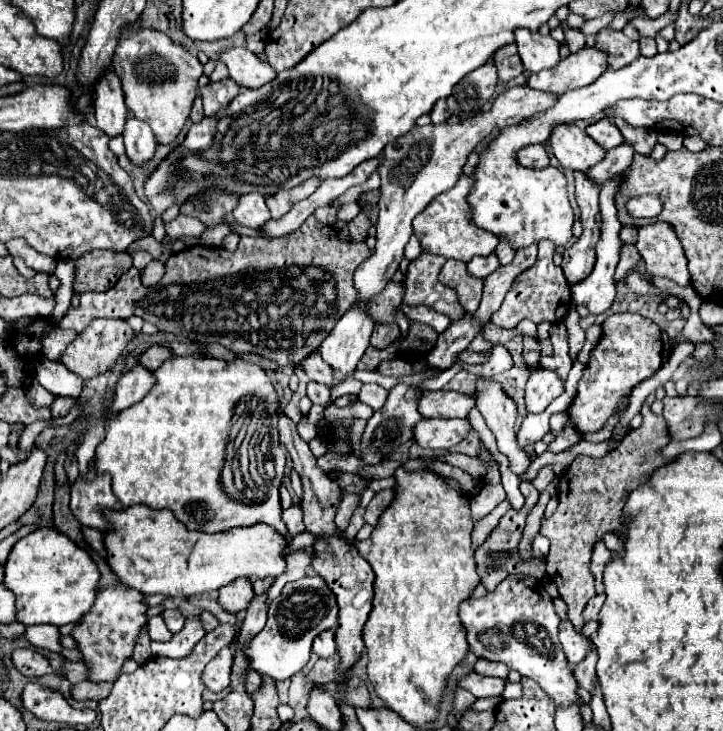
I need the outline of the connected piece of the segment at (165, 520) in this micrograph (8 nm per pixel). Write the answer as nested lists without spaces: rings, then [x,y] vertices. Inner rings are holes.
[[[131,506],[123,510],[103,510],[111,528],[103,534],[107,566],[117,580],[143,594],[195,596],[227,586],[235,578],[265,578],[285,572],[285,550],[289,542],[271,526],[253,524],[221,534],[201,534],[187,530],[169,510],[149,510]]]

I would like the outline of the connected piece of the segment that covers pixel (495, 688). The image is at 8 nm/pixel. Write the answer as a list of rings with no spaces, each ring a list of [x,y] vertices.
[[[469,672],[467,676],[463,676],[459,680],[459,686],[469,690],[475,698],[485,698],[485,696],[497,696],[503,692],[505,688],[503,678],[489,678],[489,676],[481,676],[477,672]]]

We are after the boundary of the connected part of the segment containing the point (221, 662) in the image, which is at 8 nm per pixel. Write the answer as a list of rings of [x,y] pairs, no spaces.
[[[225,648],[217,654],[217,658],[213,658],[213,662],[209,662],[203,670],[203,684],[211,690],[211,692],[221,692],[223,688],[229,686],[229,674],[231,674],[231,664],[233,664],[233,654],[231,648]]]

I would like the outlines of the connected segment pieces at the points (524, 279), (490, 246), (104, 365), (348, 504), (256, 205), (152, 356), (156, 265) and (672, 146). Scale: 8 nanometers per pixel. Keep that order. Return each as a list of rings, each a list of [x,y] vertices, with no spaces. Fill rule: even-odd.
[[[549,240],[539,242],[539,256],[533,268],[525,270],[525,274],[519,274],[513,280],[513,286],[509,288],[509,294],[505,296],[505,302],[501,304],[499,312],[493,314],[491,322],[499,328],[515,328],[523,318],[529,318],[535,324],[561,322],[571,306],[571,288],[563,276],[563,270],[553,264],[555,246]]]
[[[461,174],[461,178],[451,190],[435,198],[433,204],[429,204],[419,216],[415,216],[413,230],[419,238],[425,234],[425,248],[423,248],[425,252],[453,258],[453,260],[463,260],[463,262],[469,262],[473,256],[489,256],[495,252],[499,238],[495,234],[489,234],[487,230],[481,230],[479,226],[475,226],[475,222],[471,222],[471,206],[467,204],[467,196],[471,188],[473,188],[473,180]]]
[[[93,320],[77,338],[69,344],[65,354],[61,356],[61,364],[65,364],[73,374],[81,376],[83,380],[95,378],[105,374],[115,360],[121,356],[125,344],[133,338],[133,330],[125,320]]]
[[[350,493],[343,494],[341,504],[337,508],[337,516],[335,516],[335,524],[337,528],[347,528],[353,512],[359,506],[360,496]]]
[[[257,192],[243,194],[237,202],[237,208],[233,210],[233,216],[239,224],[249,226],[249,228],[259,228],[271,220],[265,198],[263,198],[263,194],[257,194]]]
[[[151,346],[149,350],[145,350],[145,352],[139,356],[137,364],[141,364],[141,366],[147,368],[147,370],[155,370],[155,368],[159,368],[167,358],[171,358],[171,352],[169,352],[167,348]],[[147,352],[149,352],[149,356],[147,356]]]
[[[153,260],[153,262],[149,262],[149,264],[145,266],[143,274],[145,274],[145,278],[159,282],[159,280],[163,278],[163,262],[155,262],[155,260]]]
[[[659,132],[659,142],[665,144],[669,150],[679,150],[681,148],[681,134],[675,134],[675,132]]]

